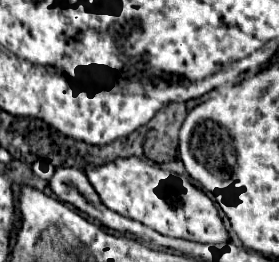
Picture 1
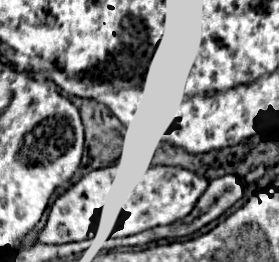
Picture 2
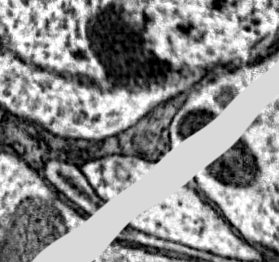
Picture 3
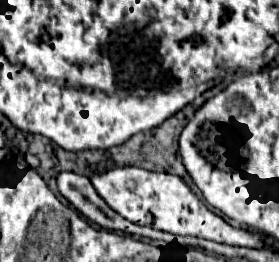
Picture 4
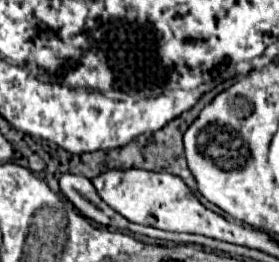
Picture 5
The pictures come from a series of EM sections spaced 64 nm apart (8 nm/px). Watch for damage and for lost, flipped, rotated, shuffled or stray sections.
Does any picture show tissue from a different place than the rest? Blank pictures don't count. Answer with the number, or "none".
none

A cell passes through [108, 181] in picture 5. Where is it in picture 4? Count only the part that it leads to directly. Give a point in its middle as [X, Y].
[163, 201]

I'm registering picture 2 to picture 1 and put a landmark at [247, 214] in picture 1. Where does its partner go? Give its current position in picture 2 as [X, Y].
[20, 210]

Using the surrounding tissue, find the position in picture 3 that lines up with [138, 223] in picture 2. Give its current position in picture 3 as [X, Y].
[158, 229]

